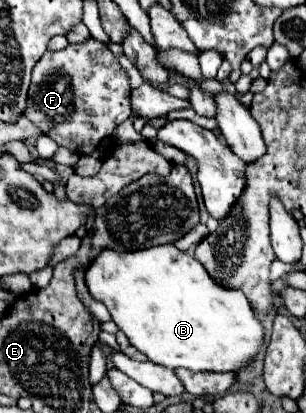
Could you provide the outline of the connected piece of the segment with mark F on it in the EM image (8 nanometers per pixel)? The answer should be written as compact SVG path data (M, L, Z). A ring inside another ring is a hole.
M89 38L83 44L69 44L59 52L47 50L41 56L33 66L25 116L59 146L87 156L131 116L129 94L127 70L103 42Z

